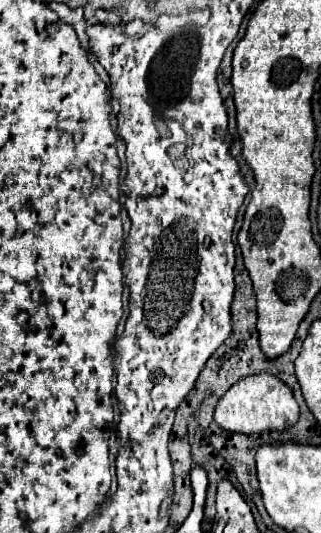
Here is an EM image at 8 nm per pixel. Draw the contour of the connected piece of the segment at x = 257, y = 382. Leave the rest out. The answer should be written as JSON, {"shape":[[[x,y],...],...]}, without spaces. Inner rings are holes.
{"shape":[[[267,372],[241,378],[219,398],[215,406],[215,422],[229,432],[241,432],[241,434],[285,430],[293,426],[297,418],[299,418],[299,406],[293,398],[291,388],[279,382],[277,376]]]}

